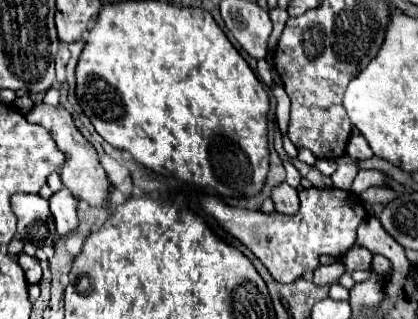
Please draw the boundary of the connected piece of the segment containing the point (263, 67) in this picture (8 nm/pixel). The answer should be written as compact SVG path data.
M260 59L257 61L257 73L266 86L271 88L274 85L272 68L265 59Z

